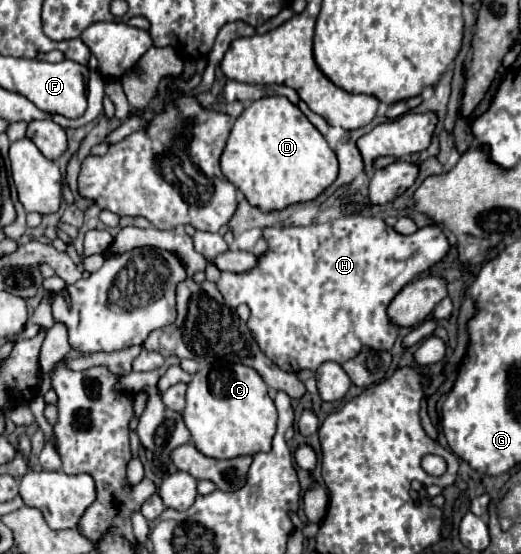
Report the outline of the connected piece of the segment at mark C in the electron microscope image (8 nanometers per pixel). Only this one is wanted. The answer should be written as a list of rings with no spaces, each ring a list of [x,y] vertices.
[[[207,365],[199,369],[187,387],[187,407],[183,411],[193,445],[207,457],[233,459],[241,455],[267,453],[277,425],[277,409],[267,395],[267,385],[259,373],[247,365]]]

